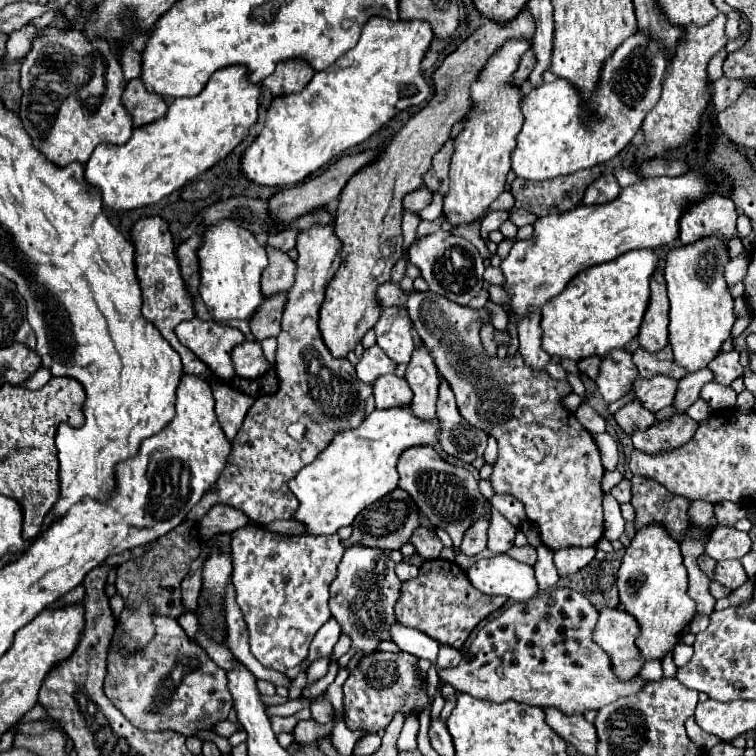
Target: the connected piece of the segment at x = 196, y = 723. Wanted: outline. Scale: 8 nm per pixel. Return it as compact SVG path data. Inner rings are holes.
M154 615L152 621L156 635L146 649L124 655L118 651L118 645L110 645L108 673L104 679L106 697L142 731L174 729L184 737L192 737L200 729L212 729L212 725L226 719L232 709L226 671L218 667L200 645L186 637L176 619ZM166 685L170 685L170 691L166 691ZM164 695L168 699L164 699Z

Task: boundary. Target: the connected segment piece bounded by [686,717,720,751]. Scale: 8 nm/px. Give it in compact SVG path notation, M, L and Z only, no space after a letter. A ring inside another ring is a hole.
M692 717L686 721L686 731L688 731L688 737L704 751L710 751L714 745L720 743L720 739L716 735L708 735L704 729L700 729Z

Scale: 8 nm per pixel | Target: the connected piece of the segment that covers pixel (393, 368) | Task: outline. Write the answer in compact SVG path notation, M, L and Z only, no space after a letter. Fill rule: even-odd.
M374 347L374 349L368 349L362 353L358 365L356 365L356 373L358 373L358 379L364 381L364 383L374 383L376 377L385 375L387 373L395 374L399 377L404 377L406 372L406 364L392 363L380 347Z

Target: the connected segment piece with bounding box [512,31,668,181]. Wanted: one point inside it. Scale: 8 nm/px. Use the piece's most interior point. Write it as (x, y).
(553, 141)

